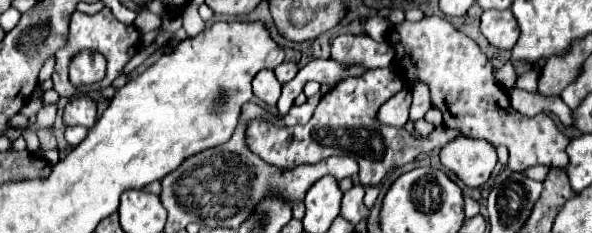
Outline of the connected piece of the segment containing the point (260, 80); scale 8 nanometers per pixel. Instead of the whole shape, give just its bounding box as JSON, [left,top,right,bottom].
[252,70,282,106]

